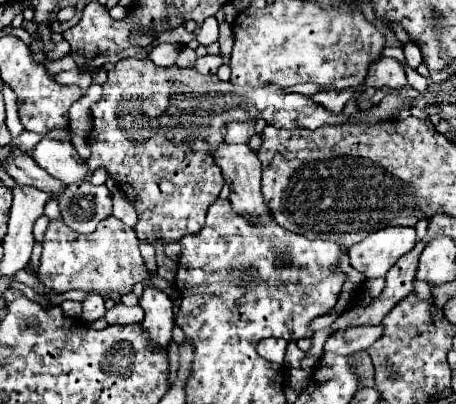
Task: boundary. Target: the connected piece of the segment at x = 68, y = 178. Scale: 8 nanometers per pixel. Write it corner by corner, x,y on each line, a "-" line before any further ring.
43,139
33,151
31,157
37,161
39,167
43,167
49,175
63,181
65,185
83,181
89,173
87,163
77,155
71,141
53,141

